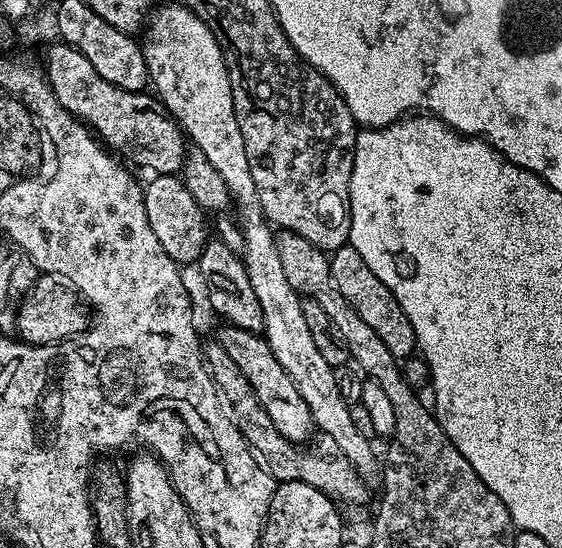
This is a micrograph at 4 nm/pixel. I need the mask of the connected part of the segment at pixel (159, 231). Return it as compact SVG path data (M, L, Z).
M157 174L149 179L148 186L146 182L143 187L146 220L150 220L150 228L154 228L154 236L158 236L162 252L166 252L166 256L170 256L177 264L199 263L202 248L210 241L210 222L204 219L207 218L206 212L196 203L194 196L190 196L183 177Z

